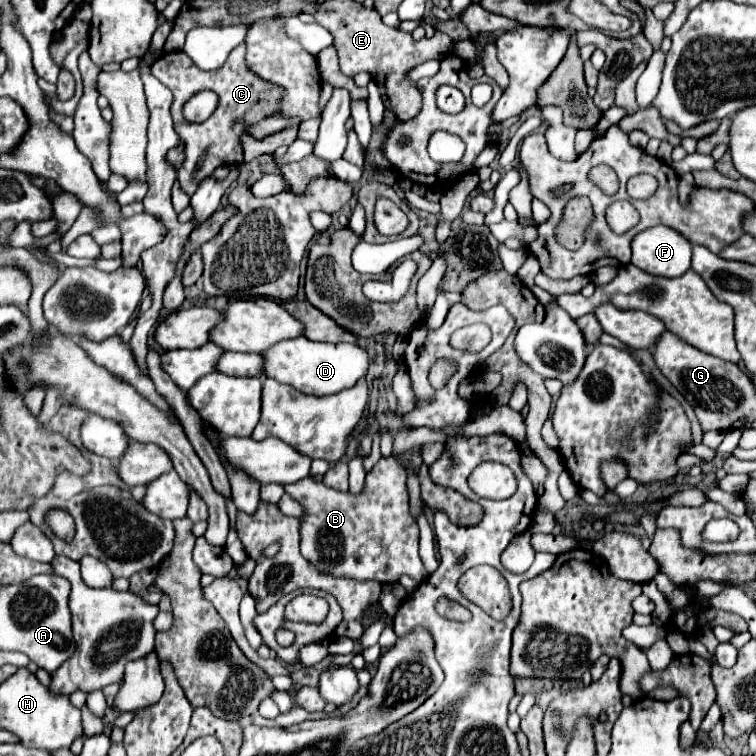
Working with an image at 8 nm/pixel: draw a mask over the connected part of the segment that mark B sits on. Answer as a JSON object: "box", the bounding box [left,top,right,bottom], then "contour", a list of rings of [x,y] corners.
{"box":[282,427,446,583],"contour":[[[404,427],[394,437],[394,451],[390,457],[382,457],[366,475],[366,485],[360,495],[342,493],[326,487],[312,477],[304,477],[296,483],[282,485],[284,493],[304,505],[302,555],[332,575],[344,575],[358,581],[374,579],[380,583],[398,581],[400,575],[412,577],[422,583],[428,573],[418,557],[418,525],[408,511],[406,471],[400,465],[400,455],[420,447],[424,443],[444,443],[446,433],[432,431],[428,427]]]}

